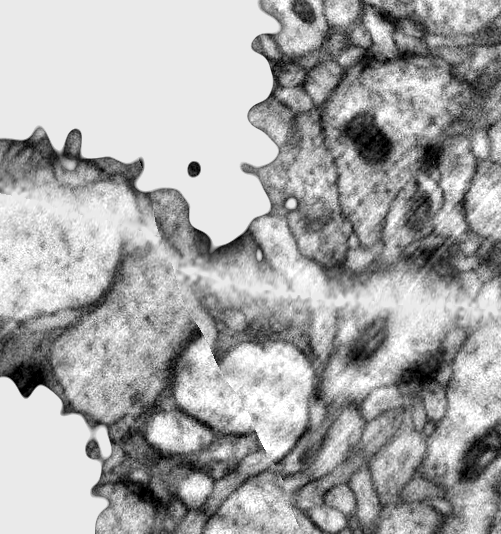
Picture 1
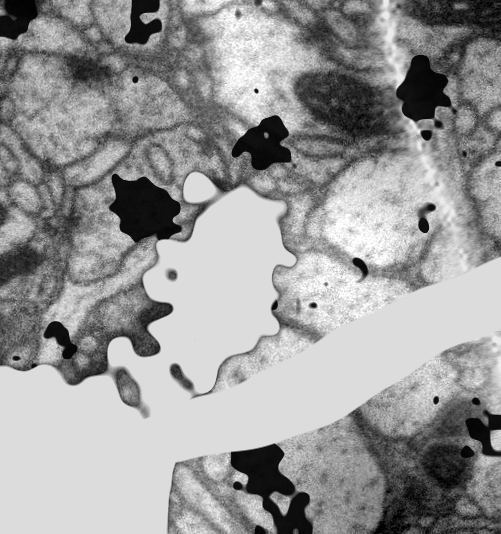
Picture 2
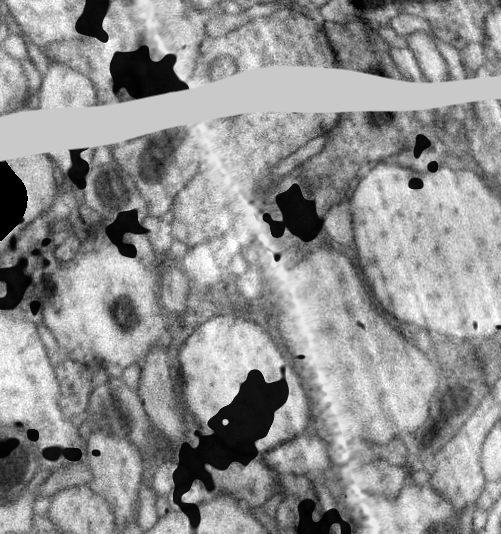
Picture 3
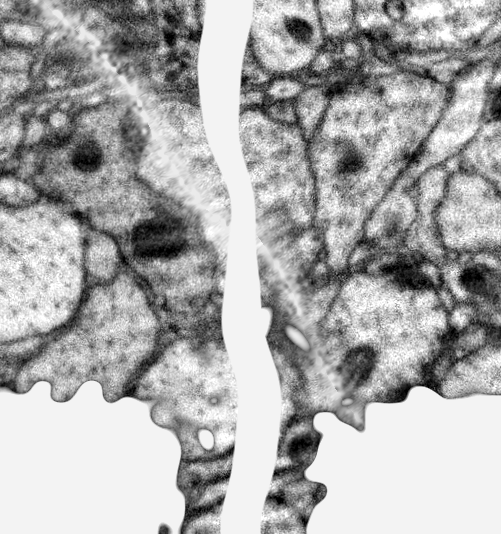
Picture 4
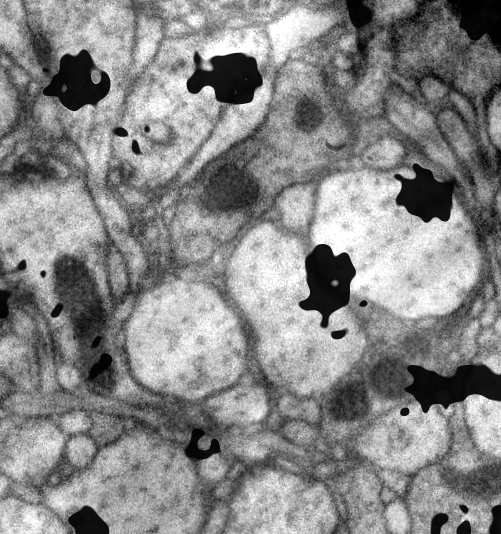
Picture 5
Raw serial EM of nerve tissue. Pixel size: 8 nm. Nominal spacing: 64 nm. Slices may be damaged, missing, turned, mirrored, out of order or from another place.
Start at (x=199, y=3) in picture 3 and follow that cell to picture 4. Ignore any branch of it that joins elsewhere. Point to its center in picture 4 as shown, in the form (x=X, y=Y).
(x=311, y=104)

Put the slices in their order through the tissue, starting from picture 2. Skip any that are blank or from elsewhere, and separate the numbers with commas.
2, 5, 4, 1, 3

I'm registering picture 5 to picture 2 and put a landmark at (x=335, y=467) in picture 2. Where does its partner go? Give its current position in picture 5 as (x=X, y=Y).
(x=397, y=269)

